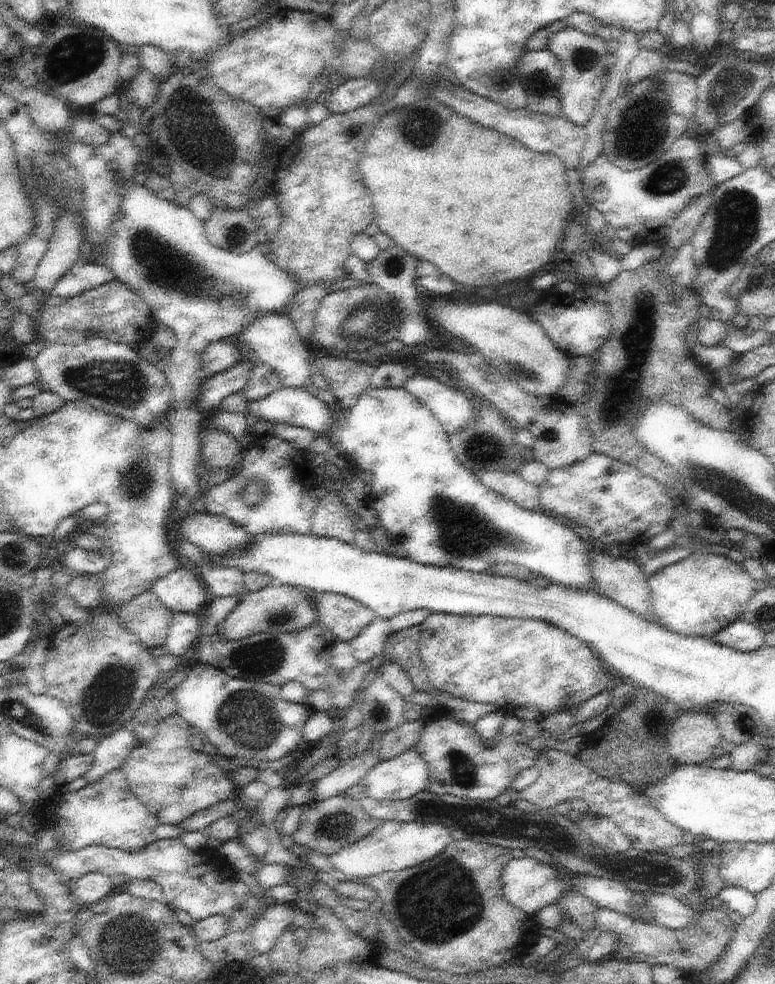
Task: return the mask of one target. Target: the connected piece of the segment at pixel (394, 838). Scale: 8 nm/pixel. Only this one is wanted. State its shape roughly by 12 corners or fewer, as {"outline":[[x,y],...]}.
{"outline":[[384,821],[328,858],[368,879],[430,861],[452,840],[439,823]]}

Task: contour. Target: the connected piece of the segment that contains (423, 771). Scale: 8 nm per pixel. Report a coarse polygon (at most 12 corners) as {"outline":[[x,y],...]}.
{"outline":[[414,747],[382,760],[358,782],[376,801],[426,791],[428,766]]}

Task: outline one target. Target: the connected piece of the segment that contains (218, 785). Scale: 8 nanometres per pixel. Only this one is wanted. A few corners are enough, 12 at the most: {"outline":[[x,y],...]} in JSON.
{"outline":[[162,719],[121,767],[160,825],[238,797],[231,774]]}

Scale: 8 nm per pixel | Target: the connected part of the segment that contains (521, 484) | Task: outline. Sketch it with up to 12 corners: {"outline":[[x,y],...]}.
{"outline":[[485,471],[478,480],[521,508],[547,512],[540,488],[518,472]]}

